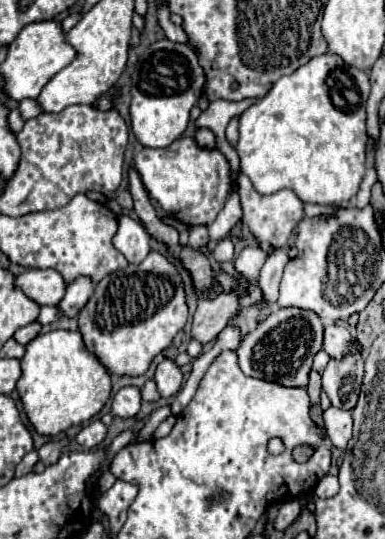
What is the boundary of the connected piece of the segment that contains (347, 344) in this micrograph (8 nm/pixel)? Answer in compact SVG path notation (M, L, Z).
M326 325L324 331L324 351L332 359L344 359L346 355L362 353L362 345L348 333L346 327L340 325Z

